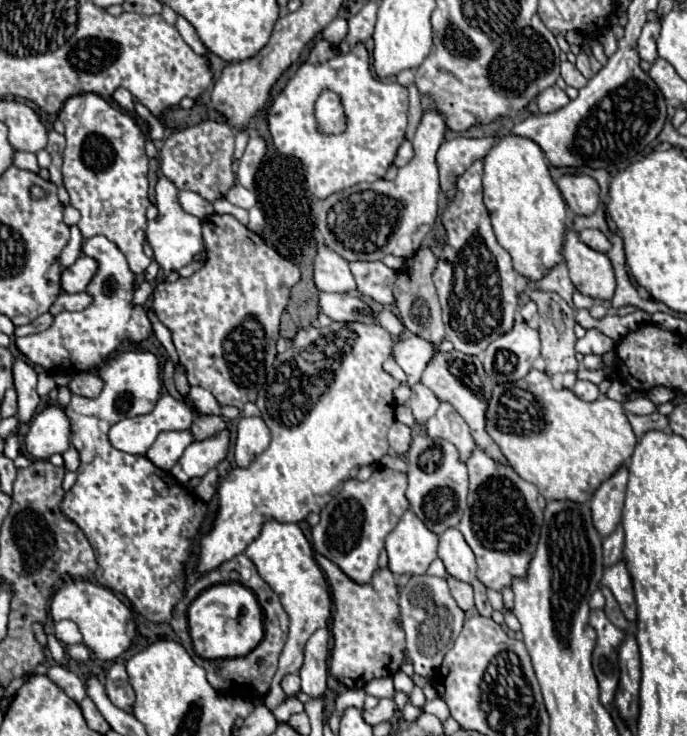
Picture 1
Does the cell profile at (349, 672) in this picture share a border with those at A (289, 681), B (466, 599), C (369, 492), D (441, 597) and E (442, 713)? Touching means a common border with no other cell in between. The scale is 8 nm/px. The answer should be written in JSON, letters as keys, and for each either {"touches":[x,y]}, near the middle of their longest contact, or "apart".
{"A":"apart","B":"apart","C":{"touches":[344,572]},"D":{"touches":[400,622]},"E":"apart"}

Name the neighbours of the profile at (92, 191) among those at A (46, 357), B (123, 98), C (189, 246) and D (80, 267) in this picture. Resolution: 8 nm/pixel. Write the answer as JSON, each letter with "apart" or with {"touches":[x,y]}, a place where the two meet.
{"A":{"touches":[119,250]},"B":{"touches":[121,107]},"C":{"touches":[145,230]},"D":"apart"}

